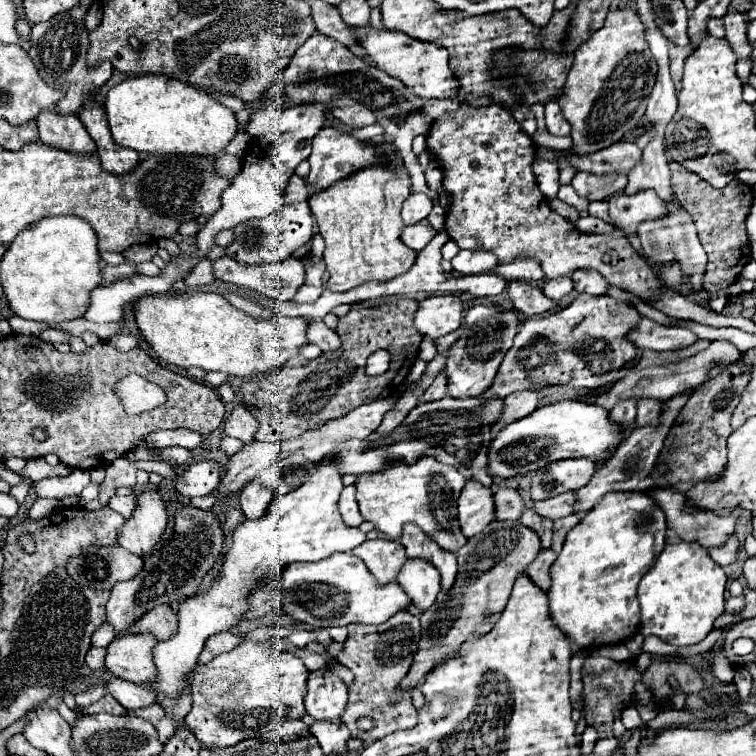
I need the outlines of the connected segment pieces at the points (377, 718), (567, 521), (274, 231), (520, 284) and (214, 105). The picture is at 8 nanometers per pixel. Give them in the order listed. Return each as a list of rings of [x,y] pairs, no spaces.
[[[408,611],[396,613],[382,625],[356,623],[348,627],[348,639],[344,643],[344,649],[334,657],[340,665],[348,667],[354,673],[354,683],[348,689],[350,699],[340,719],[350,731],[358,731],[356,721],[360,717],[372,719],[376,723],[378,737],[374,733],[374,737],[370,739],[366,737],[366,741],[380,739],[386,733],[412,729],[416,725],[418,711],[411,701],[412,690],[401,691],[397,687],[412,665],[418,639],[420,639],[420,619]]]
[[[568,515],[568,517],[562,517],[562,519],[554,521],[554,541],[552,541],[552,551],[554,553],[560,553],[568,531],[578,523],[580,523],[580,515]]]
[[[292,175],[286,187],[286,203],[280,211],[270,213],[264,219],[252,219],[250,223],[240,223],[234,229],[234,243],[226,247],[226,255],[244,265],[262,265],[262,263],[280,263],[294,255],[294,251],[306,245],[314,235],[314,217],[308,207],[308,185],[302,177]]]
[[[510,281],[508,283],[508,295],[510,295],[516,311],[524,313],[526,317],[542,315],[542,313],[546,313],[558,305],[556,301],[548,299],[540,287],[530,285],[526,281]]]
[[[140,75],[140,77],[128,77],[126,81],[112,87],[106,95],[104,113],[108,127],[112,131],[112,139],[120,147],[130,147],[138,153],[150,153],[150,155],[206,155],[210,159],[216,159],[222,155],[224,147],[232,141],[234,133],[238,131],[238,121],[234,113],[224,107],[222,103],[214,101],[204,91],[190,87],[188,83],[182,83],[178,79],[170,79],[166,75]]]

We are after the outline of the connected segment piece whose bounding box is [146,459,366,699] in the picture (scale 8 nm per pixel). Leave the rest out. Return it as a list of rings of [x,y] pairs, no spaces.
[[[322,461],[316,463],[314,467],[314,475],[300,485],[298,489],[294,489],[292,493],[286,493],[282,497],[276,497],[270,507],[266,509],[266,513],[260,519],[246,519],[242,521],[234,531],[232,531],[232,545],[230,549],[224,553],[222,559],[222,567],[218,571],[218,579],[200,595],[188,597],[178,605],[178,629],[176,633],[166,639],[166,641],[158,641],[154,645],[154,663],[156,663],[156,679],[152,683],[146,683],[156,699],[158,695],[166,695],[170,699],[178,699],[182,695],[182,691],[186,689],[190,675],[194,673],[194,667],[198,665],[198,655],[202,653],[202,647],[206,643],[206,639],[210,635],[222,633],[222,631],[230,631],[232,627],[236,627],[240,623],[240,619],[244,617],[244,613],[250,609],[248,597],[266,581],[278,581],[278,575],[282,575],[282,571],[290,565],[290,563],[312,563],[312,561],[322,561],[326,557],[330,557],[336,551],[348,553],[354,547],[358,547],[360,543],[366,541],[366,533],[362,533],[360,529],[352,529],[346,527],[342,523],[342,517],[338,513],[338,497],[344,489],[342,485],[342,475],[338,473],[340,465],[336,461]]]

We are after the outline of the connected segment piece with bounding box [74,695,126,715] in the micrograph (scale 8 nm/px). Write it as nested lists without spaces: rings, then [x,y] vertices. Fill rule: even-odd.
[[[104,695],[100,701],[96,701],[96,703],[88,705],[88,707],[78,707],[78,705],[76,705],[74,711],[76,711],[76,713],[90,713],[90,715],[94,715],[94,713],[124,715],[124,713],[126,713],[126,709],[124,709],[112,695]]]

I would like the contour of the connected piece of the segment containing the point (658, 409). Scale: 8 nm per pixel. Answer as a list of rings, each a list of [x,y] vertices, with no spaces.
[[[640,399],[636,425],[656,425],[660,413],[662,413],[662,403],[658,403],[656,399]]]

